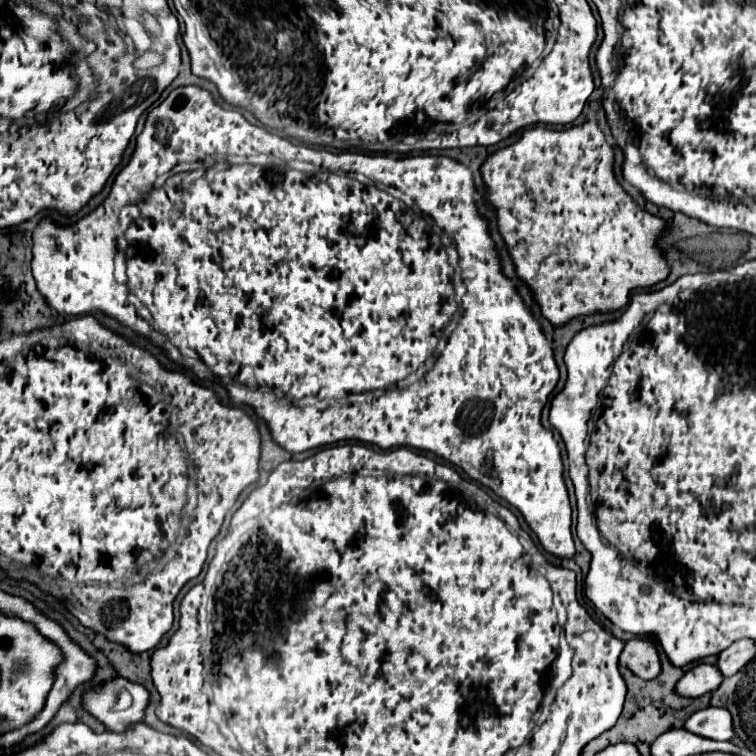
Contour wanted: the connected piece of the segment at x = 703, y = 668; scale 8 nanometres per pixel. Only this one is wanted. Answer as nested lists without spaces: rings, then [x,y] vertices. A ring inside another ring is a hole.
[[[698,664],[686,672],[686,676],[676,684],[676,692],[688,698],[698,698],[706,692],[714,692],[724,682],[716,664]]]

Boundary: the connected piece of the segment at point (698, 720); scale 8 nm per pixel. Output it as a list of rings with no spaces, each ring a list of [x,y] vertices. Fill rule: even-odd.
[[[704,708],[694,712],[686,724],[686,730],[692,730],[694,734],[700,734],[704,738],[714,738],[714,740],[732,740],[734,736],[734,724],[732,716],[724,708]]]

